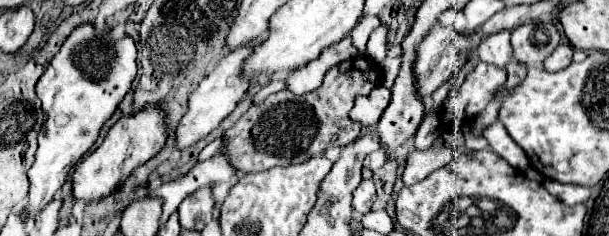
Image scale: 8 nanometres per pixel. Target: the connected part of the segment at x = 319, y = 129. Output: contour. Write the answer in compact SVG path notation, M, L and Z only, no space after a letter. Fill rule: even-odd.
M352 58L348 62L342 62L334 66L326 76L324 82L318 90L304 94L304 96L294 96L290 90L282 90L278 94L268 96L260 104L252 104L248 112L222 136L222 152L230 156L230 164L238 168L238 172L262 172L274 166L288 166L288 164L300 164L312 156L322 156L326 148L330 146L346 146L354 142L360 136L360 124L350 120L348 112L354 104L356 94L368 94L372 88L376 88L380 82L380 72L378 66L368 60L368 58Z

